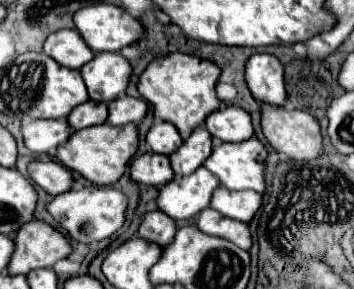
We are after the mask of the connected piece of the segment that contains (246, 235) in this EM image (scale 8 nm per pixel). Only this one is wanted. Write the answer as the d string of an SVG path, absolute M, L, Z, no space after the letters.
M209 208L205 212L201 212L197 216L197 226L205 232L205 234L211 234L211 236L219 236L219 238L225 238L233 244L237 244L239 248L243 250L249 250L251 248L251 232L249 232L249 226L243 224L243 222L237 222L233 218L227 218L227 216L221 216L217 210Z

